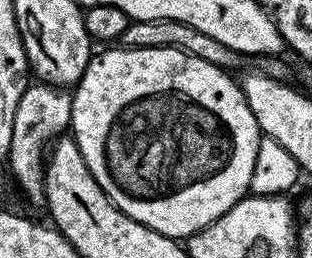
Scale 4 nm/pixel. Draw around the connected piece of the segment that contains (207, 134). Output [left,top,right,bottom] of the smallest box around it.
[72,45,263,241]

